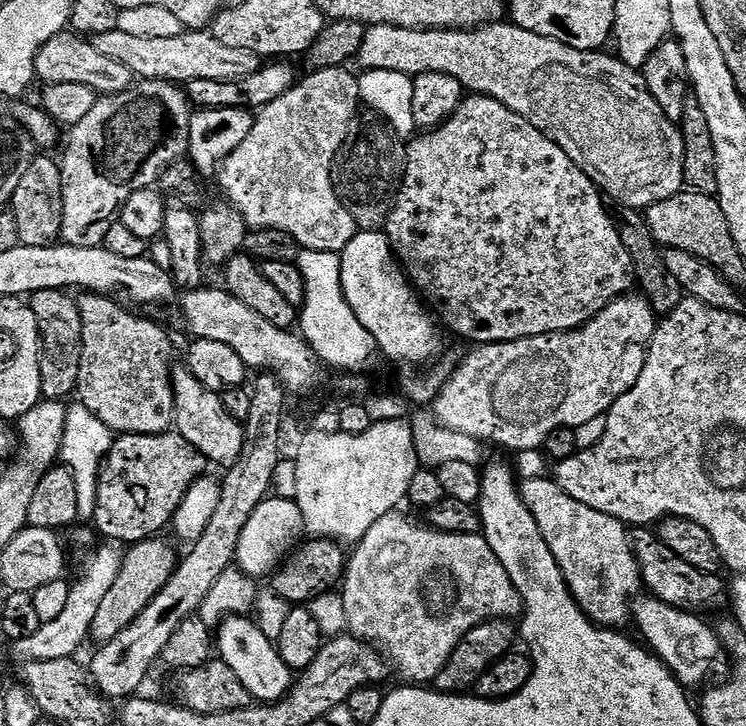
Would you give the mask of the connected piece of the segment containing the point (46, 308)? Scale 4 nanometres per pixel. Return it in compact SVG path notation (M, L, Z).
M55 288L54 290L38 290L32 293L30 303L34 310L34 318L38 318L40 331L40 394L44 400L67 401L67 396L80 387L80 371L82 370L82 314L80 301L75 295Z

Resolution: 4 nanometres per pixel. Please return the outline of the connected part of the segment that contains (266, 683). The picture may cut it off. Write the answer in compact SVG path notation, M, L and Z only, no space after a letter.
M228 616L216 632L216 650L235 672L243 688L259 703L276 703L286 696L294 683L294 674L286 666L275 643L266 638L253 619L245 616Z

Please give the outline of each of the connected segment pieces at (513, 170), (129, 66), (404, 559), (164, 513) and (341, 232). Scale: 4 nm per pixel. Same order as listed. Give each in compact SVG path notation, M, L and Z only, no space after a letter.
M469 95L458 106L456 113L435 130L417 135L408 144L406 174L396 204L388 215L386 235L392 243L392 251L404 269L411 285L430 305L431 311L452 332L457 332L464 340L473 340L473 345L505 344L511 340L525 340L531 336L553 336L555 332L573 332L583 324L589 324L606 306L610 306L621 296L627 296L634 288L632 259L618 238L613 213L604 209L605 197L596 183L586 175L542 130L538 130L522 114L514 114L502 102L489 96Z
M115 28L112 32L91 37L91 41L98 54L106 54L106 58L114 58L114 62L122 62L122 66L126 66L126 70L130 70L133 77L140 80L171 80L173 84L187 86L194 78L241 80L256 75L262 68L261 57L250 50L222 46L222 42L218 42L218 38L214 38L208 30L185 30L178 34L178 38L137 38L135 34L126 34L121 28Z
M397 510L378 518L347 557L342 581L347 631L382 650L395 675L397 672L404 679L401 681L412 686L428 686L446 666L460 639L474 630L474 626L487 620L519 617L522 605L514 582L510 582L510 574L506 574L483 535L439 532L402 513Z
M175 430L153 436L117 435L108 452L108 459L100 467L95 531L124 546L153 539L163 533L160 532L163 528L171 525L182 498L186 498L190 486L194 486L194 482L201 479L209 468L207 458Z
M347 67L339 68L318 68L309 71L309 76L301 79L286 94L282 94L282 98L278 98L274 102L270 102L265 108L259 109L256 121L254 122L254 130L250 130L250 135L246 137L246 142L242 142L242 146L238 146L238 150L234 150L234 154L230 154L230 158L226 158L226 162L220 165L218 173L218 181L224 187L223 194L229 204L236 207L245 219L249 229L257 228L273 228L274 230L282 230L286 234L290 234L296 239L301 249L309 248L310 250L322 250L323 252L341 253L344 247L350 242L350 238L354 238L358 231L354 218L350 218L350 214L346 210L346 206L342 206L342 202L338 198L338 194L332 185L332 166L336 162L336 156L340 153L340 148L344 144L344 139L348 137L348 133L352 131L352 121L358 115L358 109L361 107L360 99L360 81L354 75L348 73Z

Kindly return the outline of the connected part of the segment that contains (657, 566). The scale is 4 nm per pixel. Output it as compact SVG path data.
M640 526L631 533L632 549L640 567L640 578L643 587L662 602L674 606L683 612L708 614L715 608L720 608L729 603L730 592L716 574L709 574L690 566L690 562L680 560L674 550L670 550L660 541L659 535L647 527Z

